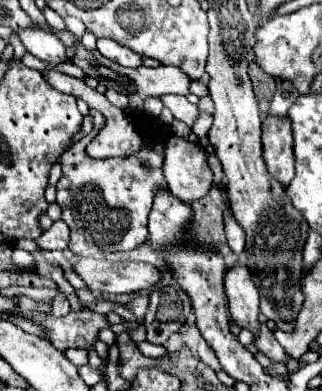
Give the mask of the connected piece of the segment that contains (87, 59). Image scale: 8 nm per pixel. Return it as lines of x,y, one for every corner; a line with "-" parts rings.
78,43
76,45
76,59
74,59
74,63
86,73
86,75
90,75
90,77
96,77
102,85
106,85
108,89
114,89
114,91
118,91
118,93
124,93
124,95
128,95
128,99
130,99
130,107
128,109
142,109
142,105
144,105
144,101
148,99
148,97
156,97
156,99
160,99
162,95
188,95
190,93
190,83
192,83
192,79
182,71
182,69
178,69
178,67
172,67
172,65
160,65
160,67
138,67
138,69
128,69
128,67
122,67
122,65
118,65
118,63
114,63
114,61
110,61
110,59
106,59
106,57
102,57
98,51
96,53
88,53
84,47
82,47
82,43

